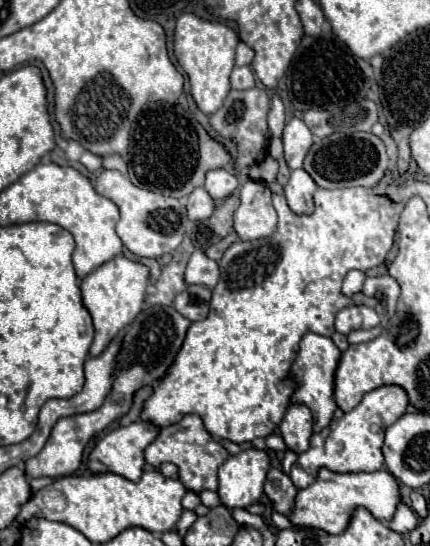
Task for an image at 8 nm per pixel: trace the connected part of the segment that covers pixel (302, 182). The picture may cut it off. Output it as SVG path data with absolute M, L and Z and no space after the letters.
M293 170L289 184L285 186L285 198L293 212L309 214L313 210L313 192L317 190L315 180L303 170Z

